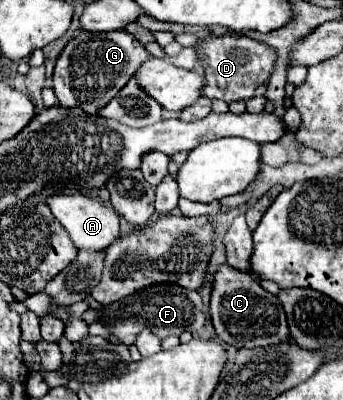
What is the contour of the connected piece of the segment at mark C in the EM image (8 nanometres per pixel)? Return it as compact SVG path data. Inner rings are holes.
M222 265L214 275L214 289L210 299L210 313L216 335L236 349L242 347L266 347L284 343L288 339L288 325L284 309L276 295L262 289L262 285L248 273L236 271L230 265Z

